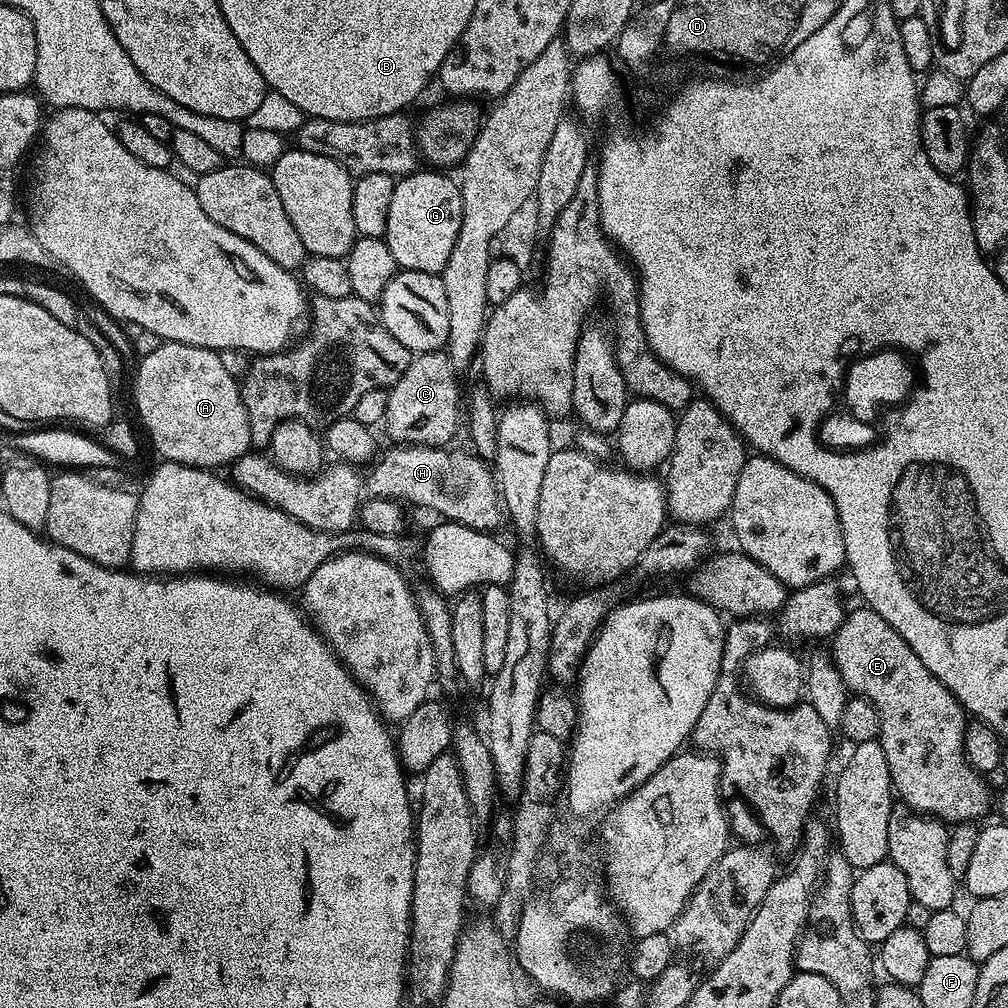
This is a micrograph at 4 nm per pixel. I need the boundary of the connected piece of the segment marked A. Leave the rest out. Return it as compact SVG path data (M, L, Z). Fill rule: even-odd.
M189 344L157 345L136 368L136 408L157 454L165 461L205 470L234 464L253 443L240 384L224 365L223 355Z

